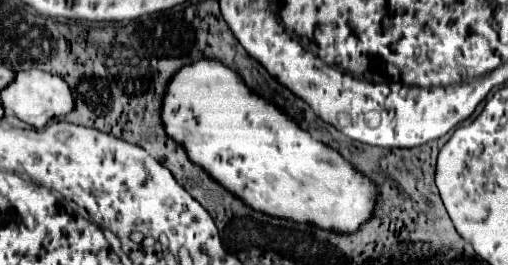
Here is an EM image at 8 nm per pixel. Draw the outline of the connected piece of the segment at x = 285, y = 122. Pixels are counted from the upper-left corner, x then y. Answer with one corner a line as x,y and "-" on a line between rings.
197,62
197,66
187,66
185,70
179,70
169,82
169,90
167,90
167,96
163,102
161,116
163,116
167,134
173,140
177,140
179,144
185,144
189,158
193,162
197,162
203,170
209,170
211,178
221,182
221,186
231,190
237,198
241,198
245,204
253,206
255,210
273,214
277,218
295,218
297,222
315,222
315,226
319,226
323,230
333,230
339,234
343,234
343,232
353,234
361,226
361,222
367,222
369,214
375,210
377,188
373,184
369,184
369,178
365,178
365,174
357,174
357,170
353,170
353,166
349,166
349,162
345,162
341,158
341,154
335,154
335,150
325,148
321,142
317,142
309,134
305,134
305,130
297,130
297,126
293,126
293,122
289,122
289,118
285,118
285,114
281,114
281,110
273,110
273,106
269,106
269,102
257,102
257,98
253,98
253,94
249,94
249,90
245,90
245,86
241,86
241,78
237,78
233,74
233,70
221,66
221,62

